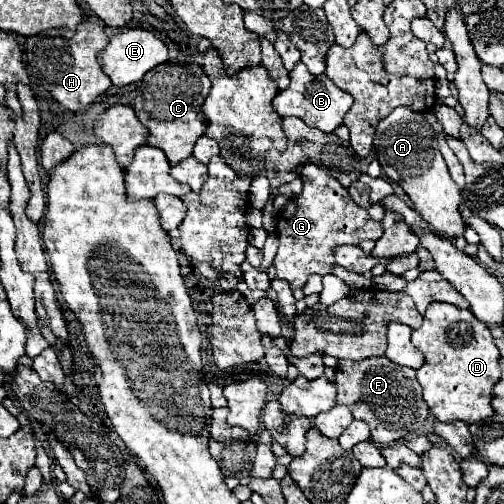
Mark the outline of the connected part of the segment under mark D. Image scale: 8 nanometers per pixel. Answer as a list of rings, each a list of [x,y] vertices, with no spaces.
[[[431,303],[425,311],[423,325],[413,331],[411,335],[413,345],[425,355],[425,363],[421,369],[417,369],[417,379],[423,387],[423,399],[429,405],[431,413],[441,423],[453,423],[453,421],[465,421],[465,423],[479,423],[483,419],[489,419],[495,415],[491,407],[491,395],[493,385],[501,377],[499,371],[499,351],[493,343],[493,337],[485,323],[481,323],[471,311],[459,309],[449,303]]]

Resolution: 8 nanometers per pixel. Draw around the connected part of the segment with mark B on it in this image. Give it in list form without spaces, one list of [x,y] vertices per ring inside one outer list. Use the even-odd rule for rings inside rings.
[[[301,61],[293,67],[293,71],[289,75],[291,75],[291,85],[285,91],[279,91],[275,95],[273,109],[281,117],[295,115],[295,117],[303,119],[309,127],[315,127],[319,131],[325,131],[325,133],[335,131],[343,123],[345,113],[351,109],[353,97],[347,91],[341,91],[333,81],[329,81],[327,75],[311,75],[309,69]]]

